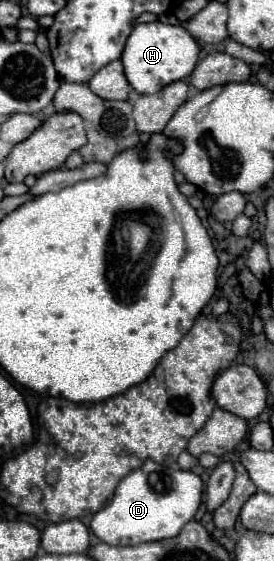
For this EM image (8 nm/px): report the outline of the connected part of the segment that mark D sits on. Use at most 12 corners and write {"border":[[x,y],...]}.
{"border":[[148,459],[90,529],[108,545],[172,539],[202,479]]}

